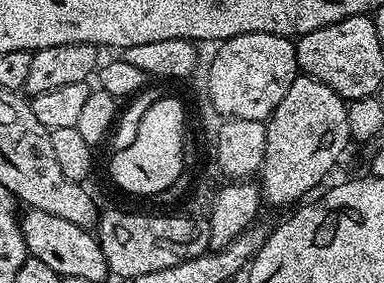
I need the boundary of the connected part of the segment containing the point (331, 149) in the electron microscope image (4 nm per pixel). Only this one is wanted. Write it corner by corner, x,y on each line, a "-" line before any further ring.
304,74
294,78
291,90
283,94
283,102
275,106
265,124
267,150
259,173
259,189
260,199
266,205
269,203
273,208
296,205
310,195
312,188
320,189
326,183
325,175
336,166
341,151
351,144
346,103
331,86
315,78

